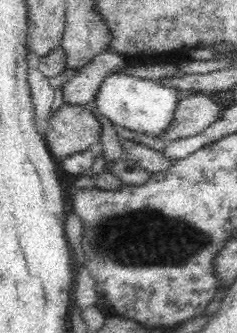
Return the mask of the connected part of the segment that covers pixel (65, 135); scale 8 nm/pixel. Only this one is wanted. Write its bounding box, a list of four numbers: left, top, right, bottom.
[46,103,101,159]

